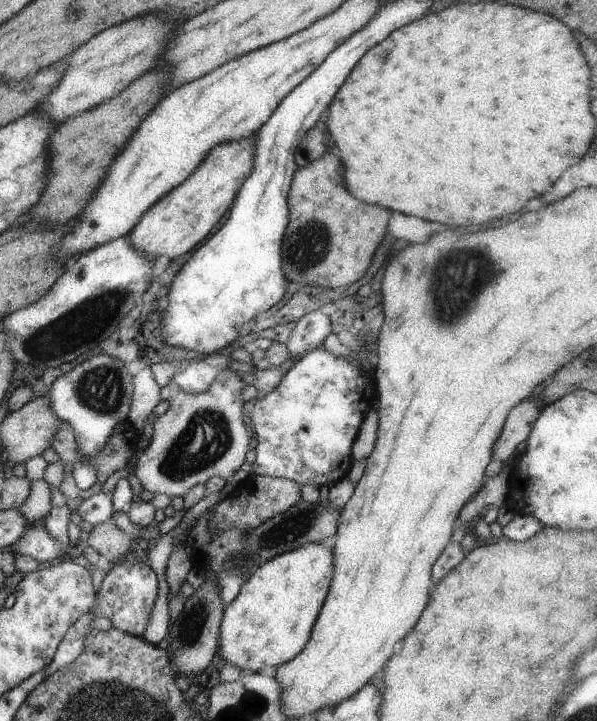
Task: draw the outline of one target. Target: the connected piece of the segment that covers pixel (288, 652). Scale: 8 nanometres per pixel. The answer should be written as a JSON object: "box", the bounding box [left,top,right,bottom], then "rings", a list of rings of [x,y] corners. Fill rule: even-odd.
{"box":[220,542,334,673],"rings":[[[308,542],[294,550],[283,552],[260,565],[248,577],[234,602],[224,607],[220,624],[220,656],[224,662],[238,666],[244,673],[259,672],[264,666],[280,666],[304,650],[320,609],[328,596],[334,578],[334,552],[320,542]]]}

